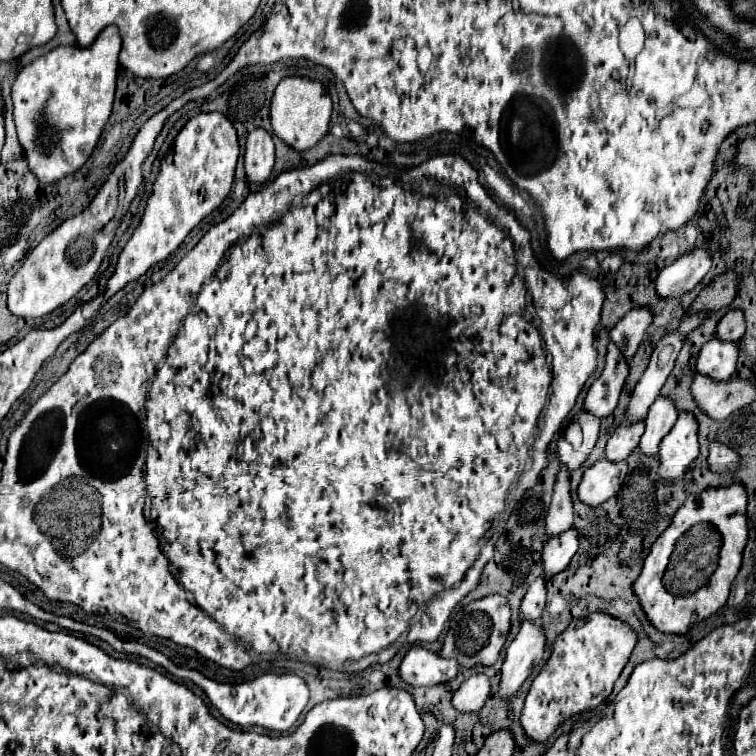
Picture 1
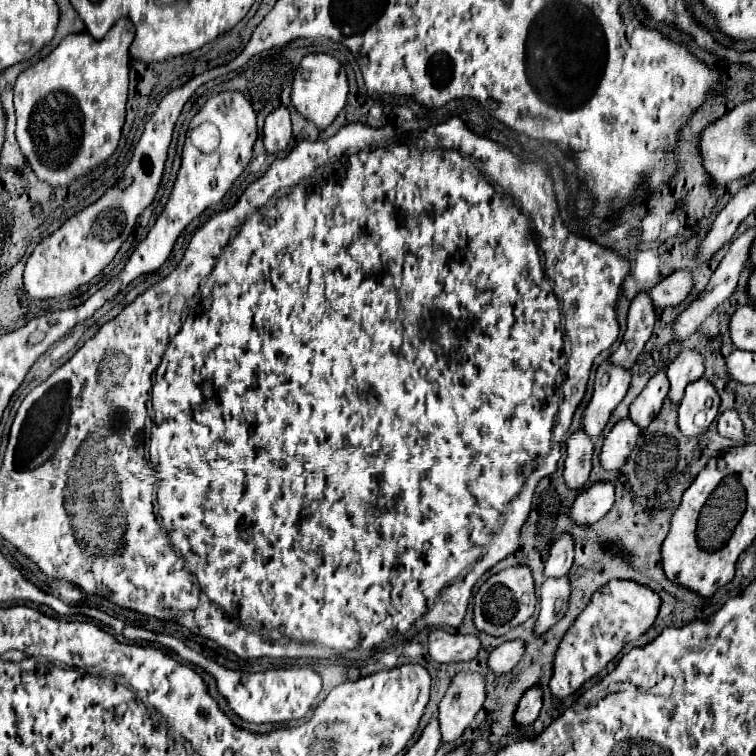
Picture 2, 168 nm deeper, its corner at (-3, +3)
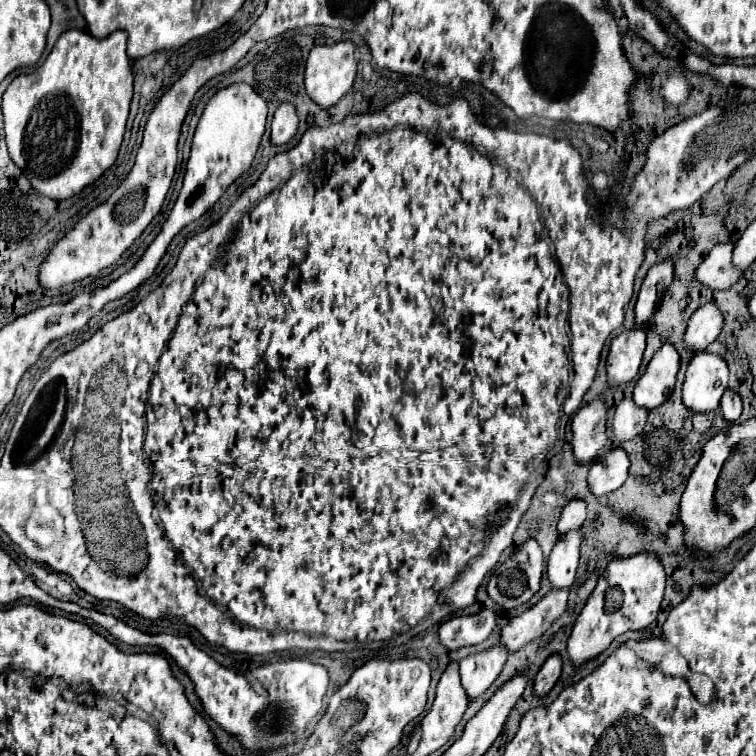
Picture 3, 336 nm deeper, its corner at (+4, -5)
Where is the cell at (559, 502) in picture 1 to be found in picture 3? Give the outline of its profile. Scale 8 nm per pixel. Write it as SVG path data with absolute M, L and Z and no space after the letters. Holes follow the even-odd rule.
M602 402L582 406L572 418L572 454L578 464L592 464L606 444L606 408Z

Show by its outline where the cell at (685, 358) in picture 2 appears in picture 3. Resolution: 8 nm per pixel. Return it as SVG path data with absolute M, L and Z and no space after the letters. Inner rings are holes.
M706 304L698 308L690 320L684 334L684 350L692 352L696 356L698 352L704 352L706 346L720 334L722 330L722 314L714 304Z

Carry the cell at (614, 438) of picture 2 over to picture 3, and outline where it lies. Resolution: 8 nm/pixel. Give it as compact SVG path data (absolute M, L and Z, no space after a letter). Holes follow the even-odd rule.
M626 398L618 404L614 420L612 420L612 434L616 438L618 444L636 438L638 434L642 434L642 428L646 424L646 412L642 412L642 408L638 408L632 398Z

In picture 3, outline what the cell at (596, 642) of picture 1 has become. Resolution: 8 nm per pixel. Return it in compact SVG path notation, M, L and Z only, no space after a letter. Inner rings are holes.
M636 554L632 558L612 560L606 568L606 574L598 580L598 586L590 594L568 638L568 658L572 668L580 668L590 660L598 658L610 646L610 642L616 640L620 634L628 630L648 628L656 620L656 614L660 610L660 602L664 596L664 582L666 578L664 578L662 564L658 562L658 558L650 554ZM608 588L616 588L622 592L622 604L610 614L604 608L604 596Z

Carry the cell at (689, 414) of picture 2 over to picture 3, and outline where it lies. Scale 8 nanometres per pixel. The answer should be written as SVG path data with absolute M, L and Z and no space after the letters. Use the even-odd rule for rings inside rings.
M700 352L692 358L682 386L682 404L692 414L708 414L718 410L720 398L726 390L728 372L718 356Z

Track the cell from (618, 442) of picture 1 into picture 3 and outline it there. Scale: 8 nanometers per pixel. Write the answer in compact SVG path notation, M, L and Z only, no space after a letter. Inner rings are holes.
M672 344L662 346L650 360L646 372L638 378L634 388L634 402L646 412L656 410L670 396L676 382L678 366L678 350Z

